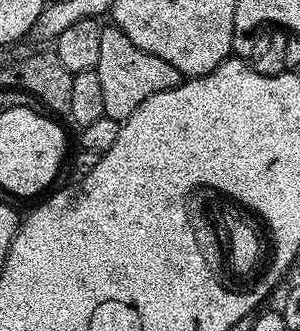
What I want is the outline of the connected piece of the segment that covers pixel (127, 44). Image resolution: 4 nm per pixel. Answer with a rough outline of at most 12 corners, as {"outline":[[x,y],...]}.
{"outline":[[119,26],[101,31],[94,69],[105,114],[126,121],[149,95],[177,87],[173,63]]}

